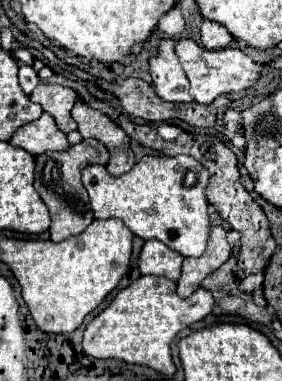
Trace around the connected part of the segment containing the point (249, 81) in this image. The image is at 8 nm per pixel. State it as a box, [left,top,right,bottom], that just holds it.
[177,40,261,104]

